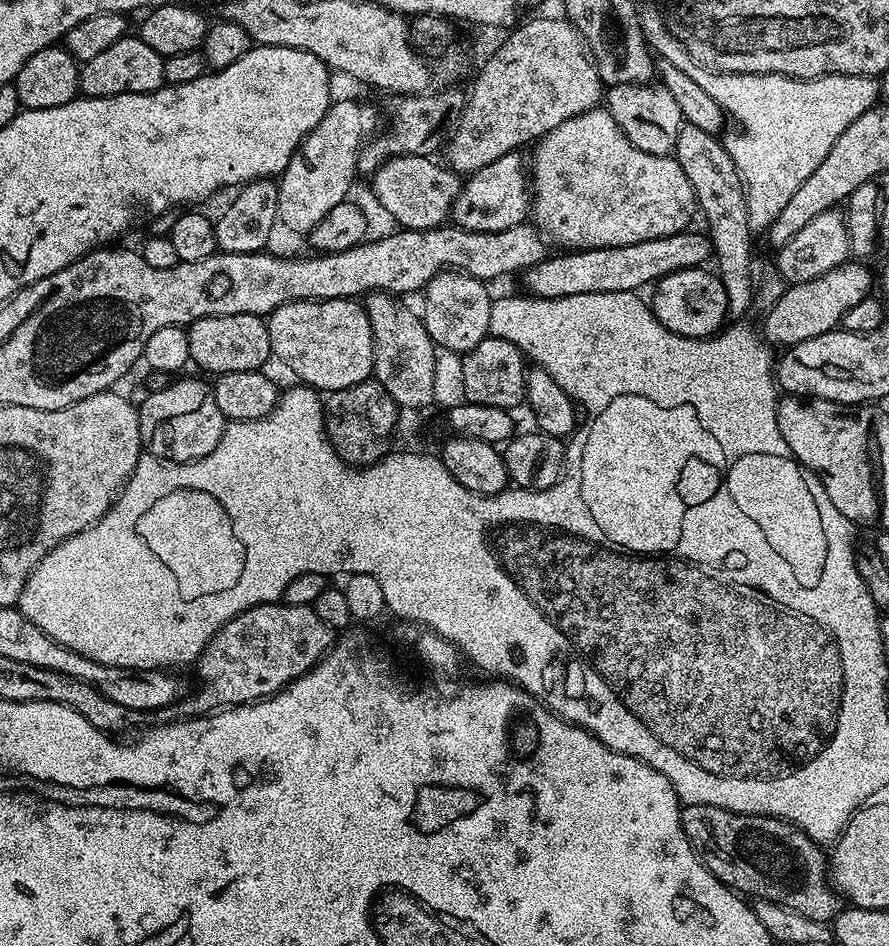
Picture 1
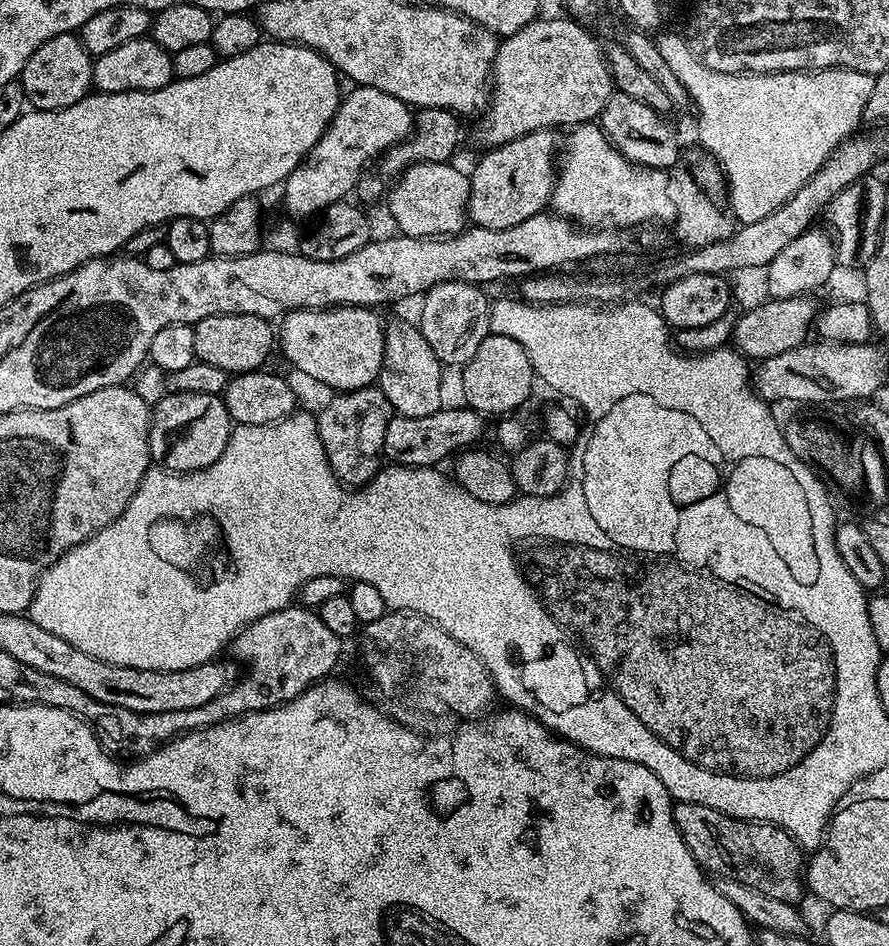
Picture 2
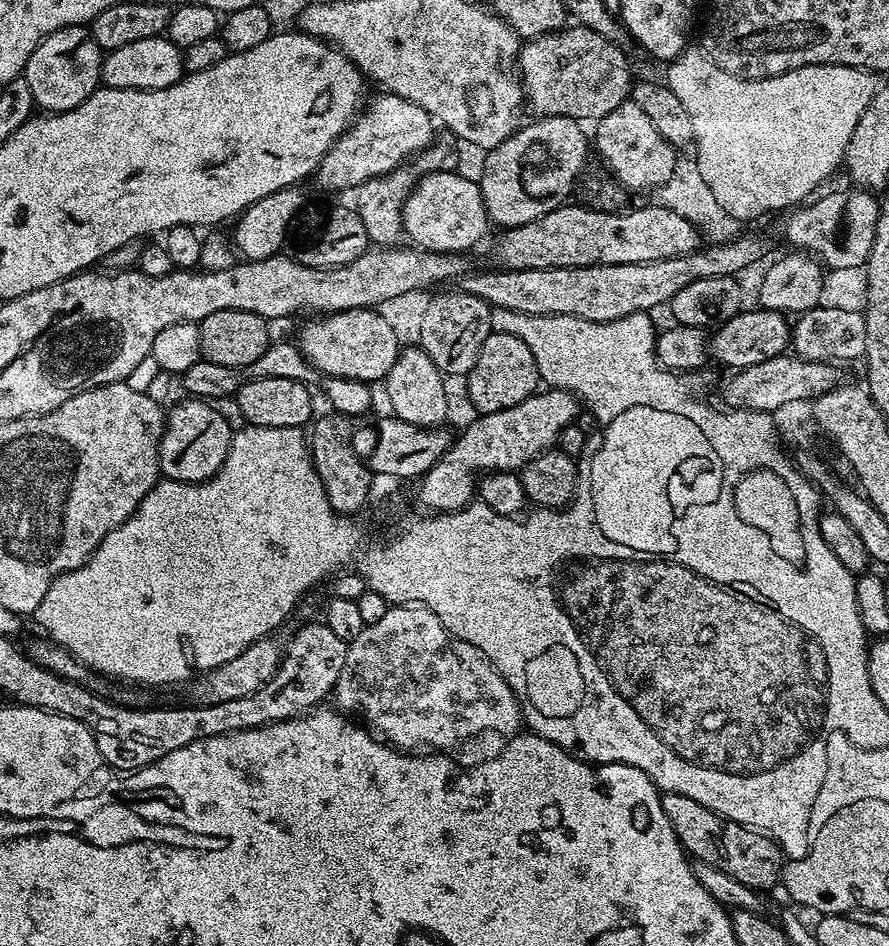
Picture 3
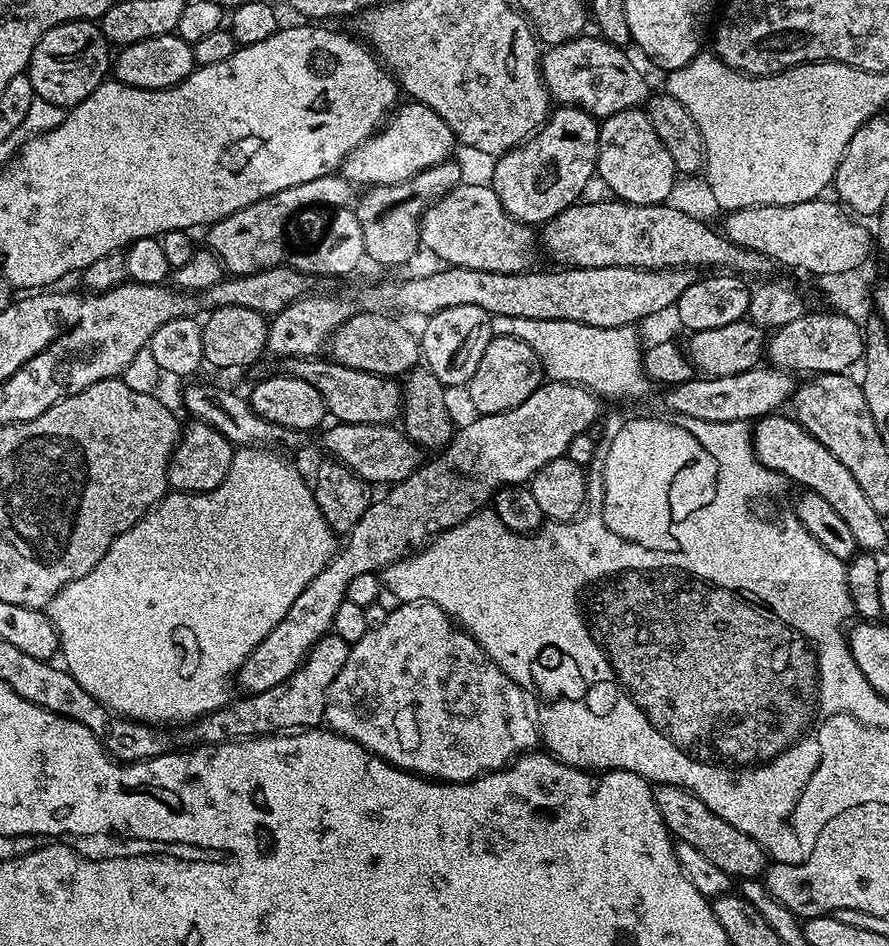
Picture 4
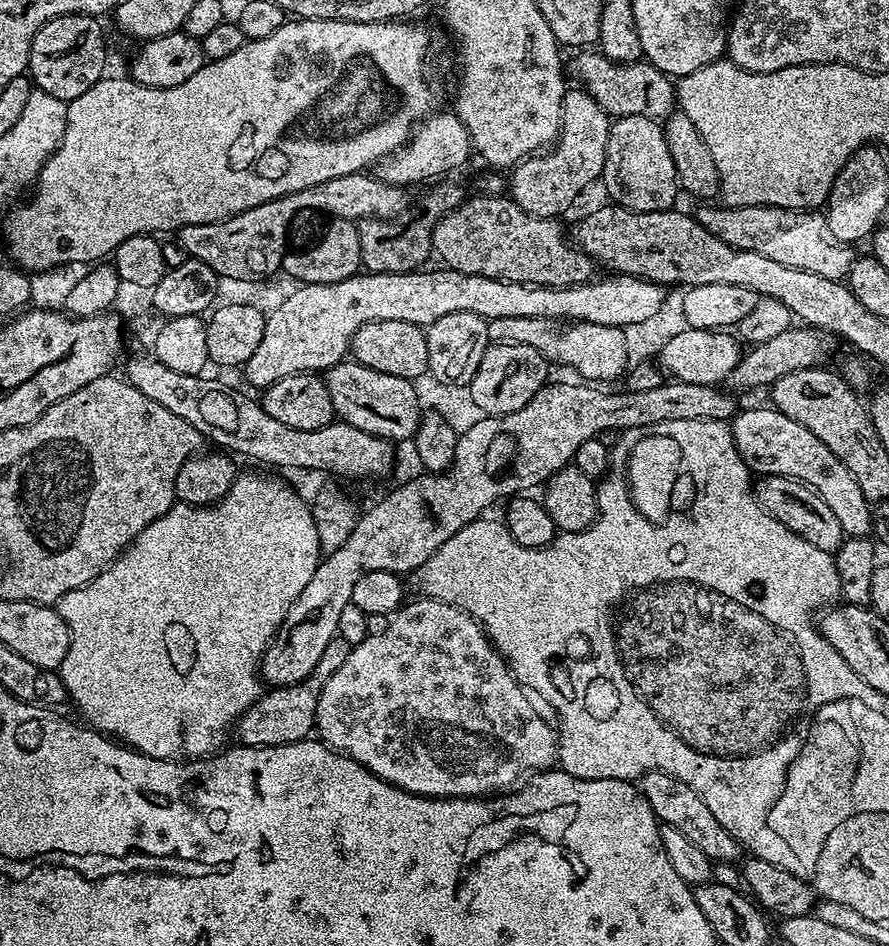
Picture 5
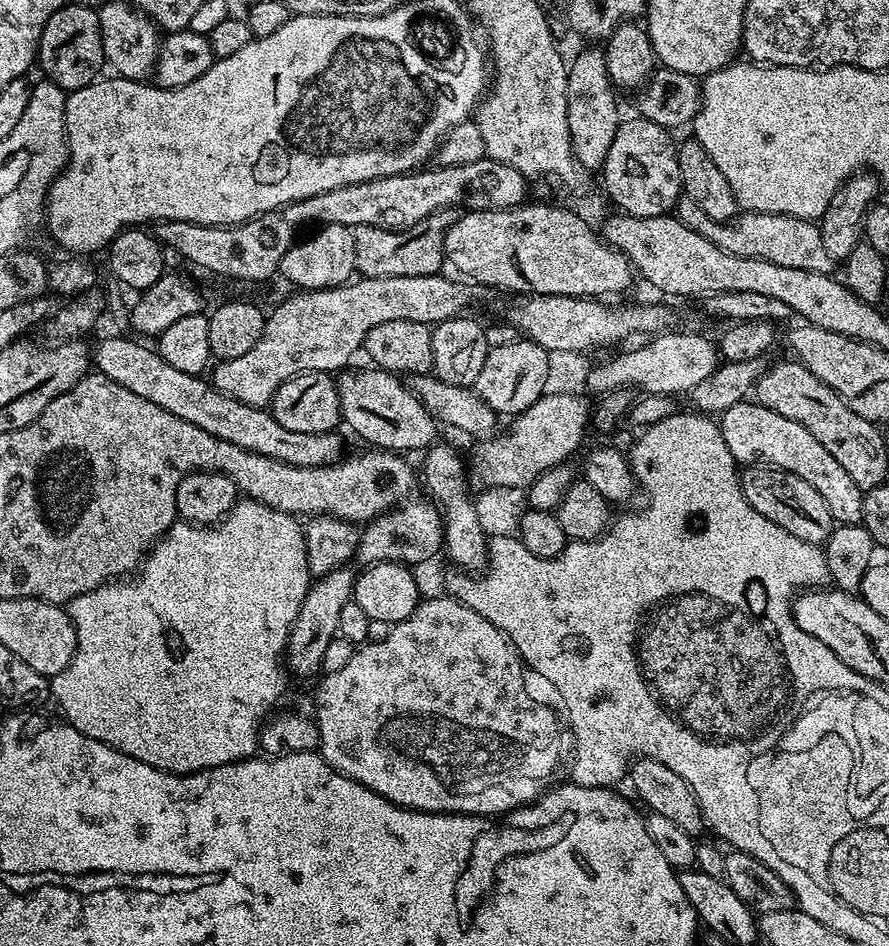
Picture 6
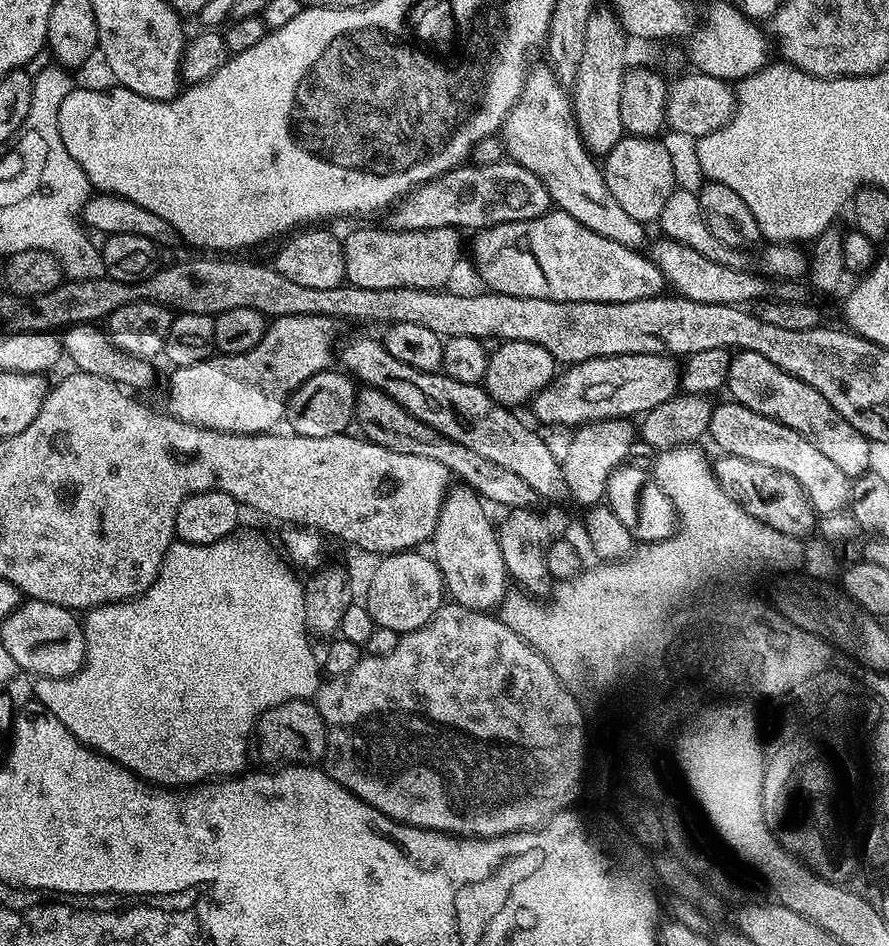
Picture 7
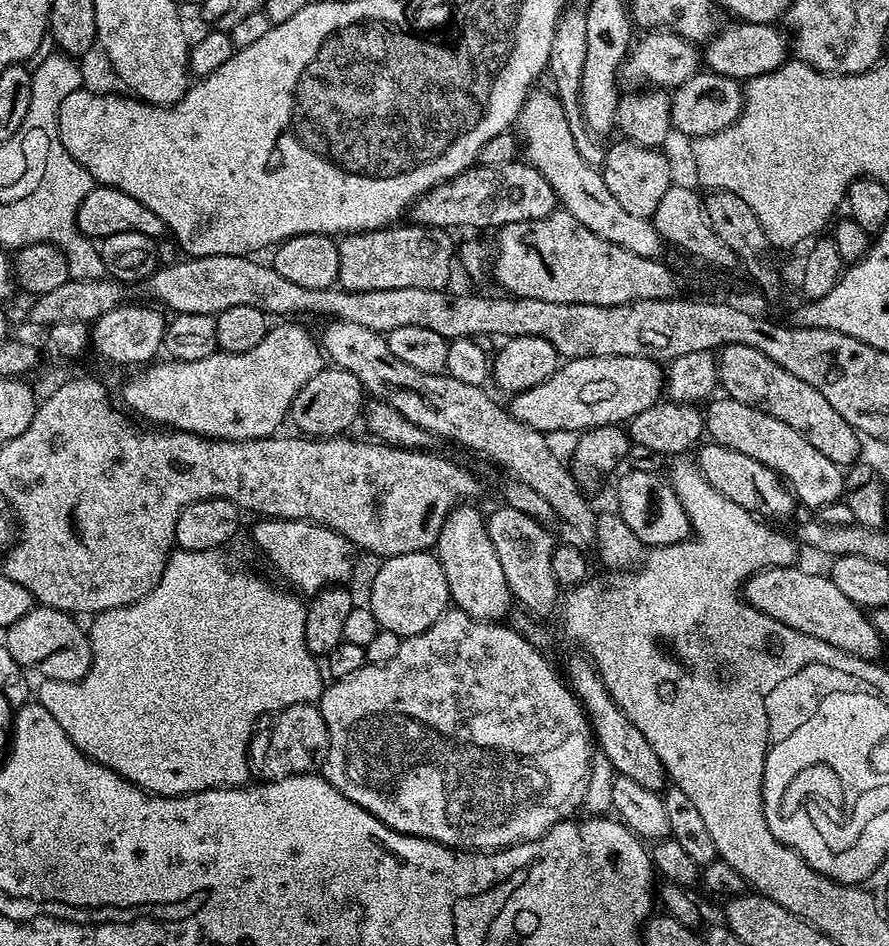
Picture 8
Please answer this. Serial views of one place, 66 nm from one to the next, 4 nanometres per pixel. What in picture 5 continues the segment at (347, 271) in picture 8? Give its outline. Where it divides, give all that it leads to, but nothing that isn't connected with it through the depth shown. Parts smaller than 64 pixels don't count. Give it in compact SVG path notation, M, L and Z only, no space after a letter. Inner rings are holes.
M440 182L432 188L420 200L420 216L413 218L409 224L404 224L399 228L396 222L389 222L387 220L377 220L375 218L370 220L359 221L358 227L360 229L360 241L362 242L362 258L361 265L370 272L414 272L421 267L420 264L427 256L433 255L432 250L432 228L441 218L444 217L445 212L453 212L459 204L464 203L466 193L456 184L444 184L448 182Z

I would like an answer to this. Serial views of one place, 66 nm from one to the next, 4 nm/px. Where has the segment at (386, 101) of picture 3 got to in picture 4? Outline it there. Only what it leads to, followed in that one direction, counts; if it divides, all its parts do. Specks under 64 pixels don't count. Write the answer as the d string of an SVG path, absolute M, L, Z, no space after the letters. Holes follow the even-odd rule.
M401 103L383 127L344 159L338 169L339 175L345 176L353 186L401 184L427 168L444 163L453 155L452 147L457 147L458 141L447 122L430 110L430 106L407 103Z

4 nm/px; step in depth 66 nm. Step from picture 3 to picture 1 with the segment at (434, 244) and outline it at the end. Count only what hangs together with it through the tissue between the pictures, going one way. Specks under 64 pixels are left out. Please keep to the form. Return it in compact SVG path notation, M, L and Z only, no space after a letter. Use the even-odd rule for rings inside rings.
M395 156L370 177L372 192L388 216L397 220L404 230L428 231L441 227L449 219L452 203L460 193L462 180L457 173L443 163L435 164L432 156Z

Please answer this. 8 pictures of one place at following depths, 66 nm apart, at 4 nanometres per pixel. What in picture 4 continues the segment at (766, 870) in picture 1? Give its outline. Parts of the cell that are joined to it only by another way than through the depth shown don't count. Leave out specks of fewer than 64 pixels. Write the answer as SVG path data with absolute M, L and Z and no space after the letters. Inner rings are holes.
M657 784L652 793L658 814L662 814L662 822L676 840L690 842L690 846L697 848L705 858L710 858L710 862L714 862L714 866L718 866L718 870L722 870L727 876L740 880L763 877L766 853L762 845L754 842L754 838L742 834L742 830L730 826L730 822L718 818L718 814L714 814L714 810L706 806L706 802L702 802L682 786Z

